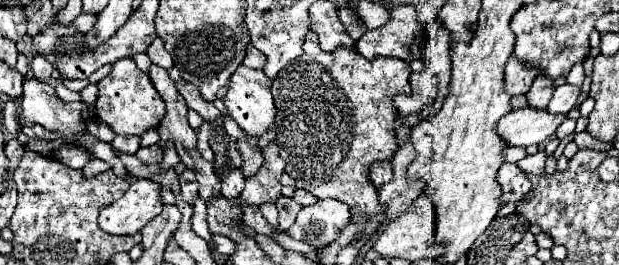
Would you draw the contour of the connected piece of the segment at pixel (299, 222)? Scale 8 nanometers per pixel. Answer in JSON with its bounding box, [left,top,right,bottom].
[288,199,350,249]

